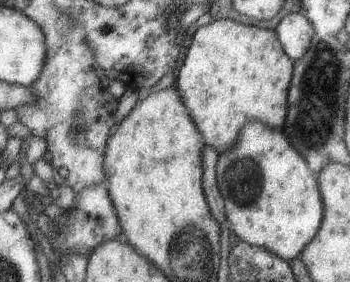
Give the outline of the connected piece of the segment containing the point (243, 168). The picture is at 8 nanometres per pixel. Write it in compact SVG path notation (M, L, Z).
M258 120L249 121L238 134L233 148L219 154L217 172L218 189L225 202L226 223L242 241L268 250L289 262L302 254L318 234L324 218L318 175L310 170L308 162L290 144L281 129L270 128Z

